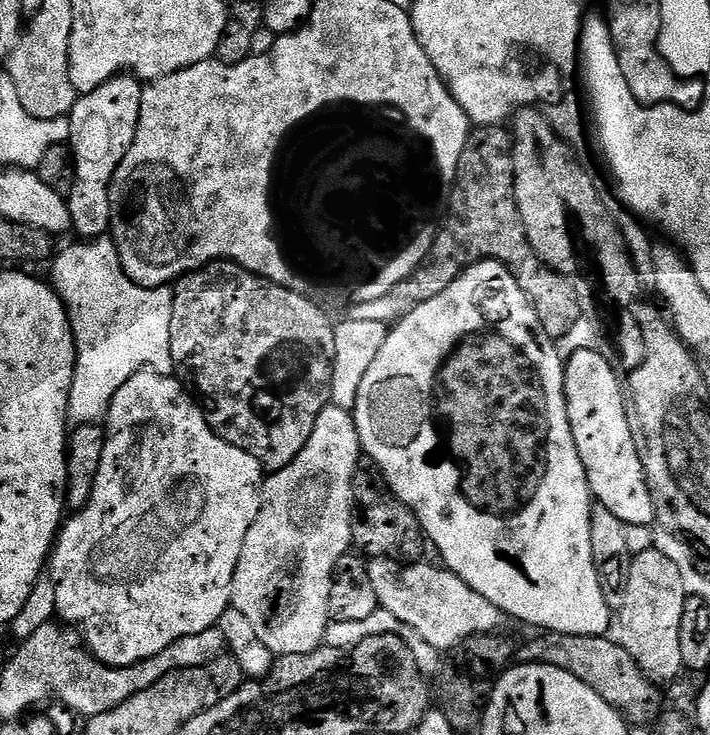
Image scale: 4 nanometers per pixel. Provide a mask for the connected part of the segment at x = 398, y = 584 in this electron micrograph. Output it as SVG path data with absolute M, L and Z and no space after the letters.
M369 559L367 565L370 583L374 586L374 594L378 594L380 607L385 608L390 614L394 614L394 618L398 618L398 622L406 622L406 626L410 626L410 630L422 634L422 638L426 638L426 642L430 642L430 646L441 650L458 646L471 636L496 634L503 629L500 627L506 623L504 611L498 606L494 606L494 602L482 598L482 594L478 594L470 585L462 582L460 576L455 576L447 568L443 566L435 568L432 564L424 563L417 562L401 567L395 560Z

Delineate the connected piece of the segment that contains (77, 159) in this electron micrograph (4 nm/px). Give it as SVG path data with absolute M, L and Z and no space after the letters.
M121 74L98 86L98 90L83 93L77 99L70 115L67 117L70 126L68 140L72 149L72 161L76 163L76 181L72 187L72 192L66 197L70 218L72 219L71 231L77 232L77 237L85 241L96 239L103 236L112 227L110 222L110 182L122 162L126 158L126 150L134 142L134 134L138 130L138 118L142 110L142 94L144 93L144 84L137 80L131 74Z

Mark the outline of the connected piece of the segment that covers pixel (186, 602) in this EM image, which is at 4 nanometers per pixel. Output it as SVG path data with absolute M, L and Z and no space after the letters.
M151 370L134 374L134 378L130 378L130 382L126 382L126 386L122 386L112 399L106 417L102 466L98 466L94 490L90 494L88 504L73 515L76 517L72 521L69 519L61 527L50 553L50 586L54 590L56 616L65 625L78 626L88 651L112 668L134 666L146 658L154 658L154 654L162 654L162 650L178 642L178 638L202 634L202 630L217 627L222 614L232 603L234 570L238 570L238 558L242 558L242 542L246 542L246 534L250 534L250 526L254 526L254 518L258 518L260 494L264 490L265 479L266 472L261 468L258 458L246 454L246 450L238 450L238 446L230 446L230 442L214 434L214 430L206 422L204 409L175 375L163 376Z

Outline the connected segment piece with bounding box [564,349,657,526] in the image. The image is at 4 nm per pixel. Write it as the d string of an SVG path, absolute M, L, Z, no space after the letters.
M597 349L578 350L564 365L564 397L570 430L574 434L574 446L578 446L578 454L588 475L588 485L595 503L606 506L610 514L622 518L622 522L628 526L652 526L657 523L656 505L652 502L648 479L630 434L628 405L624 399L622 380L613 368L611 359L601 352Z

